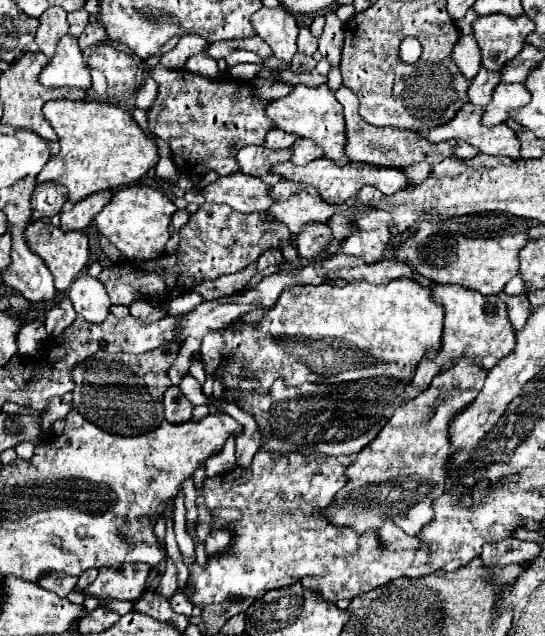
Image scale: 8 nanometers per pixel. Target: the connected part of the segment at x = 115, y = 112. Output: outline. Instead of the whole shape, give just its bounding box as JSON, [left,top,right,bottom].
[37,99,159,203]

